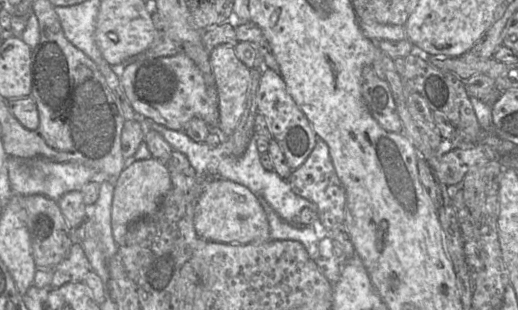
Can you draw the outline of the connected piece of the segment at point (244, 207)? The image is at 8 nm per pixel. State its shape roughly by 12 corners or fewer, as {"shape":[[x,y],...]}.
{"shape":[[213,177],[202,192],[199,238],[270,239],[267,215],[244,185]]}

